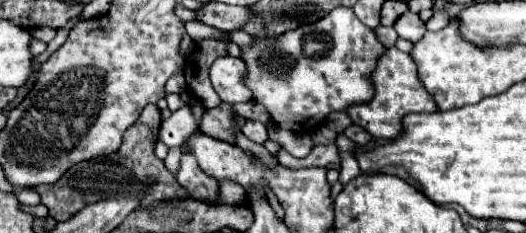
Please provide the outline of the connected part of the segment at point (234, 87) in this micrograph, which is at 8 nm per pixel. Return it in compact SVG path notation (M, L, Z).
M233 56L217 58L209 68L213 88L219 94L219 98L227 104L251 100L251 92L243 84L243 74L245 74L245 64Z

